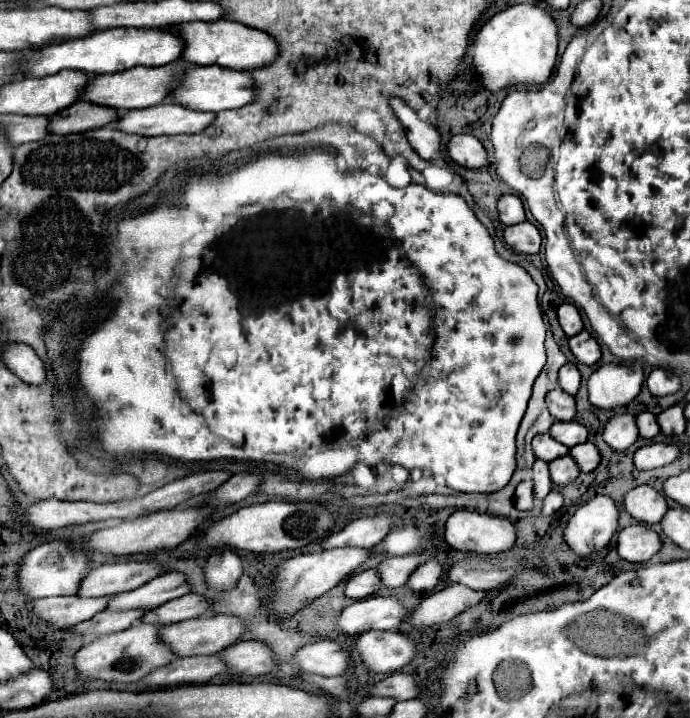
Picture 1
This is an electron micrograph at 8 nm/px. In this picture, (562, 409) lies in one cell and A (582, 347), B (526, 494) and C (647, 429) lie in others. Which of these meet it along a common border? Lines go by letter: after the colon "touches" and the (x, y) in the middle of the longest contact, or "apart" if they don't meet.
A: apart
B: apart
C: apart

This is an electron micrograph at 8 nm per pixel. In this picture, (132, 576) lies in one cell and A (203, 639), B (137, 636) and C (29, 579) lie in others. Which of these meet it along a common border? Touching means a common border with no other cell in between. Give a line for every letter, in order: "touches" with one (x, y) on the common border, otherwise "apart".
A: apart
B: apart
C: touches (82, 579)

